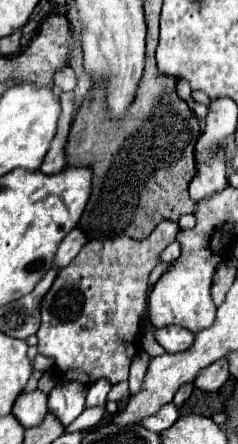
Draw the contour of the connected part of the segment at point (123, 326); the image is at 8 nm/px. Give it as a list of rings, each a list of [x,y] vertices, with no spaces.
[[[161,221],[153,233],[141,241],[131,237],[117,237],[105,241],[89,241],[81,253],[59,271],[51,289],[41,301],[41,327],[37,331],[39,353],[55,359],[55,369],[63,373],[65,381],[93,383],[101,377],[107,377],[111,383],[127,381],[129,365],[137,353],[139,339],[139,319],[147,309],[149,293],[149,273],[159,265],[159,253],[175,241],[179,223]]]

